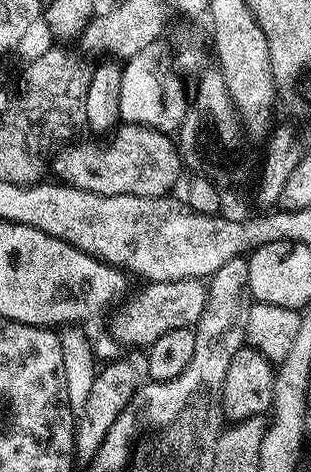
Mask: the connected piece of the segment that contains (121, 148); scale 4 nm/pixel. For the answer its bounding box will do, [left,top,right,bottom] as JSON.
[54,123,184,196]

